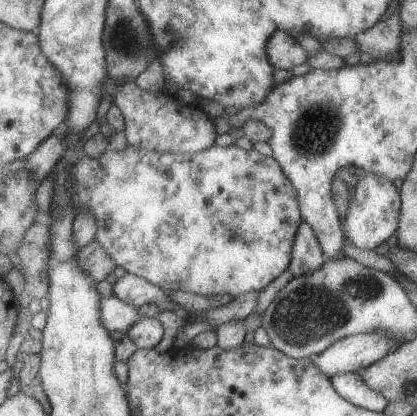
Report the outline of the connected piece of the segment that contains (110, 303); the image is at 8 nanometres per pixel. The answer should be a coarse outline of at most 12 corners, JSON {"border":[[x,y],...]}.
{"border":[[102,297],[102,322],[111,333],[127,333],[142,318],[139,309]]}

